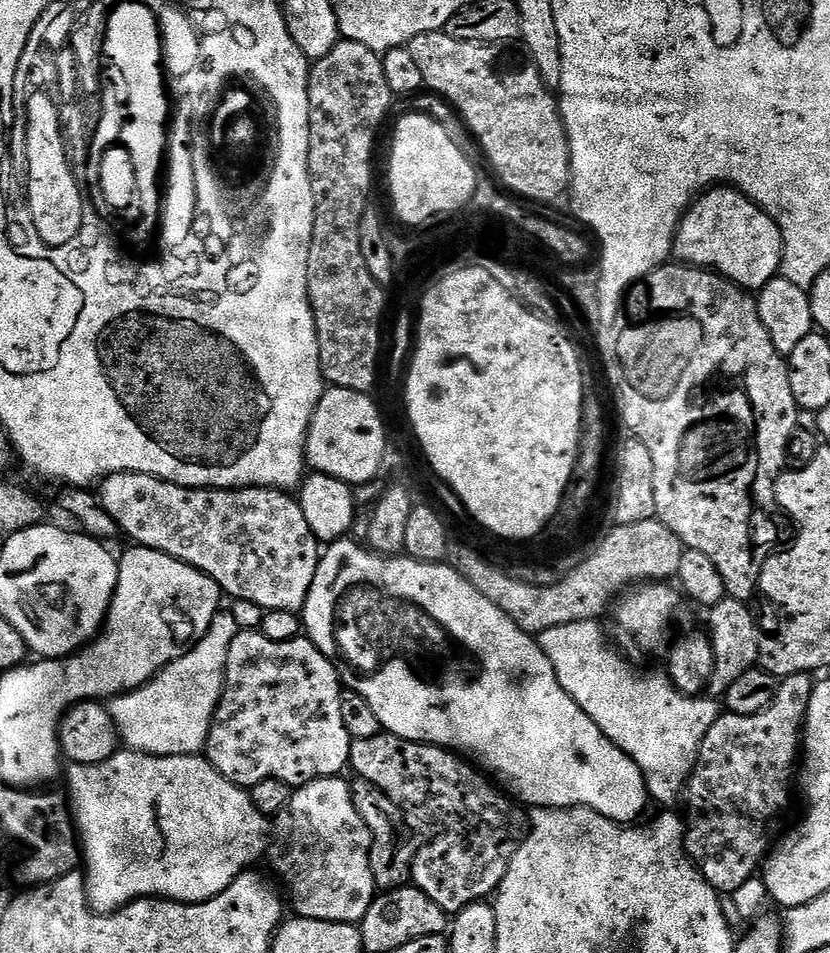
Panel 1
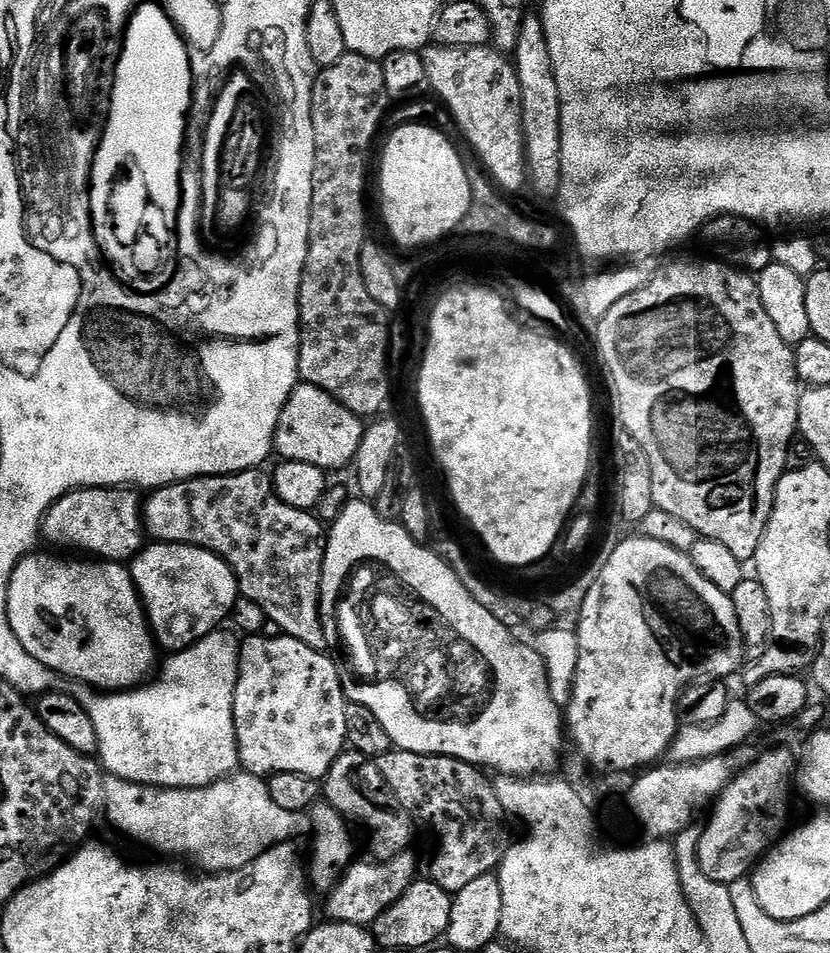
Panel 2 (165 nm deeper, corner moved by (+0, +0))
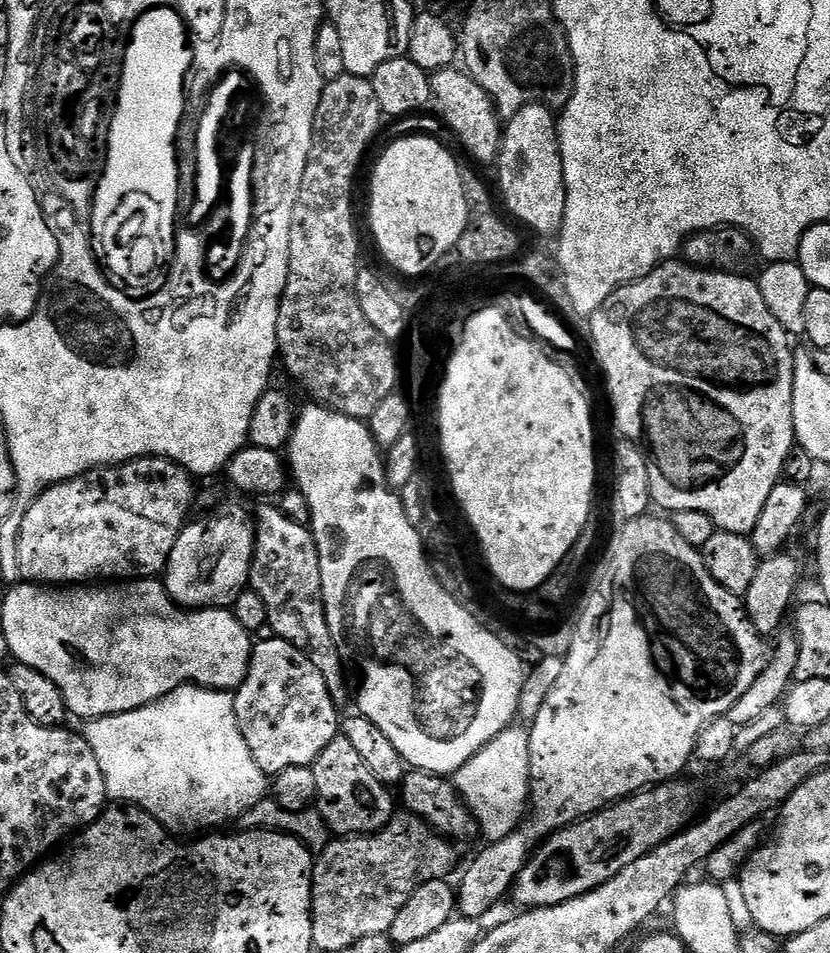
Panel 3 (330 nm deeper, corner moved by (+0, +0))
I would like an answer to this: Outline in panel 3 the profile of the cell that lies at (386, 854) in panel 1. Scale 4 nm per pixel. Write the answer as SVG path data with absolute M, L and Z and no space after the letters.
M342 734L336 735L334 742L318 754L310 766L314 783L318 785L315 807L320 808L319 819L327 824L333 833L341 837L355 834L380 832L390 823L394 815L389 785L378 782L366 762L362 762L351 742L346 742Z

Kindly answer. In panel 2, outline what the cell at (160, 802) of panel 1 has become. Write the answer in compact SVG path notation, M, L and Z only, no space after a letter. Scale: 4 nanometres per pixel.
M237 770L222 780L216 780L213 784L208 784L204 788L152 788L148 784L135 784L129 780L118 780L108 778L104 781L104 803L102 805L103 815L108 815L108 820L121 832L124 836L129 836L132 840L137 840L140 844L145 844L148 848L153 848L156 852L165 852L165 857L176 858L172 856L185 856L188 860L193 860L198 867L201 868L201 873L215 874L218 872L233 872L242 866L246 866L250 862L254 862L254 858L261 856L266 850L270 850L275 844L286 844L295 841L296 835L300 832L300 827L305 827L306 820L301 813L291 812L290 810L282 810L282 806L274 803L274 798L270 798L270 790L268 789L267 779L251 776L249 772Z

